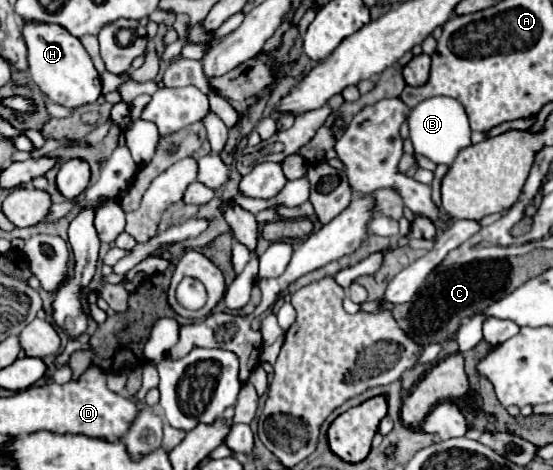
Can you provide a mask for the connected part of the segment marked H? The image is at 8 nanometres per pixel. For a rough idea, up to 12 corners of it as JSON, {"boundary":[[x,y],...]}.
{"boundary":[[23,23],[29,73],[55,103],[95,103],[101,77],[57,23]]}

